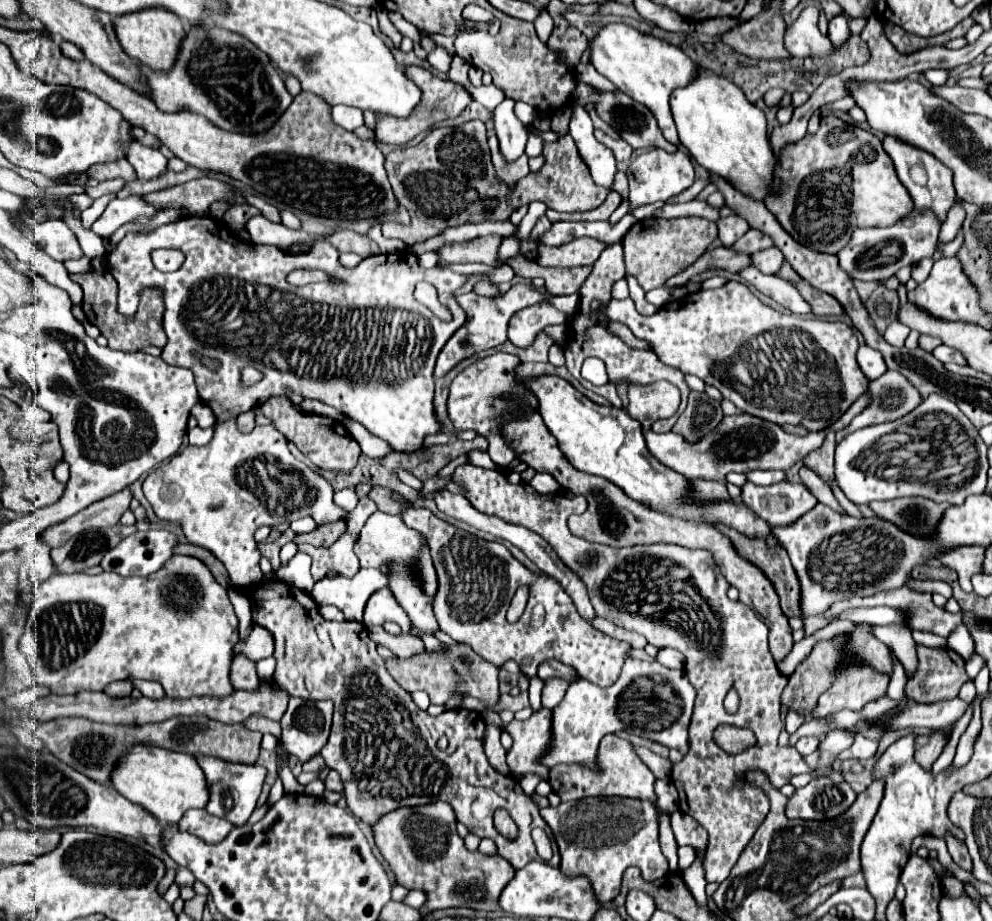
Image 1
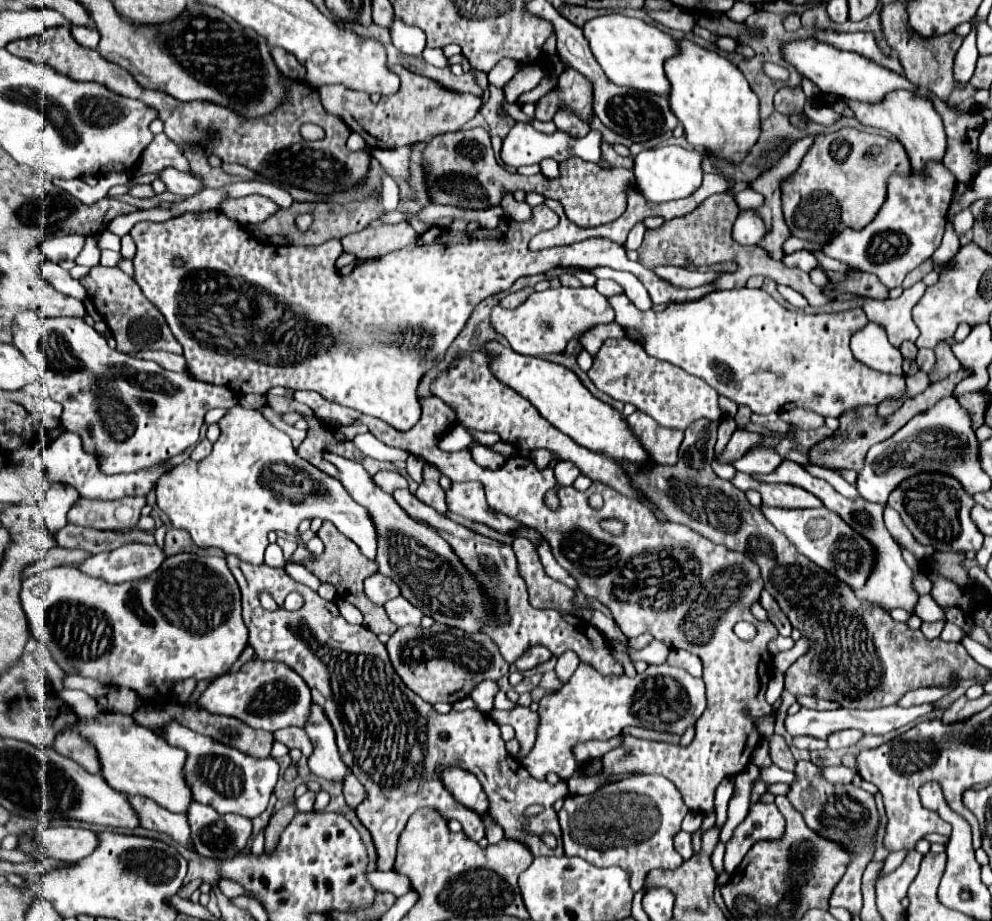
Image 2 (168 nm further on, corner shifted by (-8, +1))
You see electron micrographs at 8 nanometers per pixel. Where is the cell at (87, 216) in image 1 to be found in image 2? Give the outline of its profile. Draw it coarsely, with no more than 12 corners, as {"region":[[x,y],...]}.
{"region":[[85,237],[85,247],[75,259],[77,265],[99,261],[97,237]]}

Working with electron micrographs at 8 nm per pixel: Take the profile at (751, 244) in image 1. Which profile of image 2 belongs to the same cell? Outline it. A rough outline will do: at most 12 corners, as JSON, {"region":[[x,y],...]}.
{"region":[[891,177],[887,203],[831,243],[797,237],[889,289],[941,245],[955,177]]}

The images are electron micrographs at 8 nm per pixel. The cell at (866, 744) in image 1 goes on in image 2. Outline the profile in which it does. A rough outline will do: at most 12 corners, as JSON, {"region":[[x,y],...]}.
{"region":[[839,731],[831,735],[829,749],[855,747],[861,731]]}

